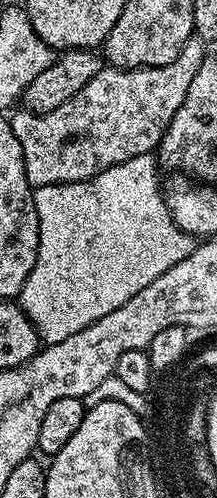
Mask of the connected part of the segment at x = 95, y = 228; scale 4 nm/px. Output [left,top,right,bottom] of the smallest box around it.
[17,153,197,343]

